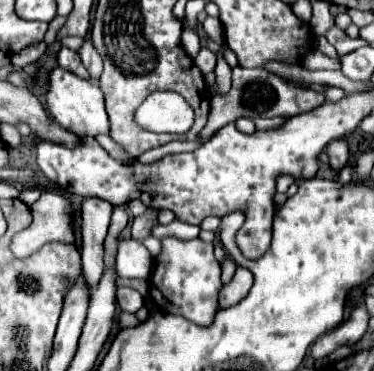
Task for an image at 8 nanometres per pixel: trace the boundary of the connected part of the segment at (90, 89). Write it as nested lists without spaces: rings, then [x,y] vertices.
[[[56,66],[48,76],[46,90],[46,110],[54,122],[74,134],[108,134],[108,114],[104,110],[104,96],[96,80],[82,80],[68,70]]]

